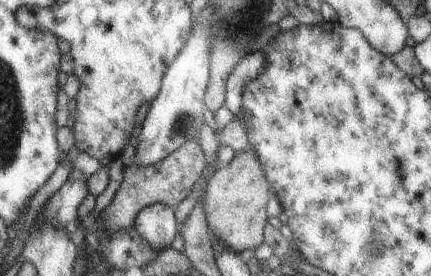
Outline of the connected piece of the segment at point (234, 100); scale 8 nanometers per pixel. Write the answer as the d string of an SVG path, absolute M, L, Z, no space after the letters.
M262 49L253 53L246 53L240 58L237 66L230 72L229 78L225 83L225 107L236 116L240 106L240 94L246 86L246 82L250 82L254 76L260 74L264 64L264 53Z

